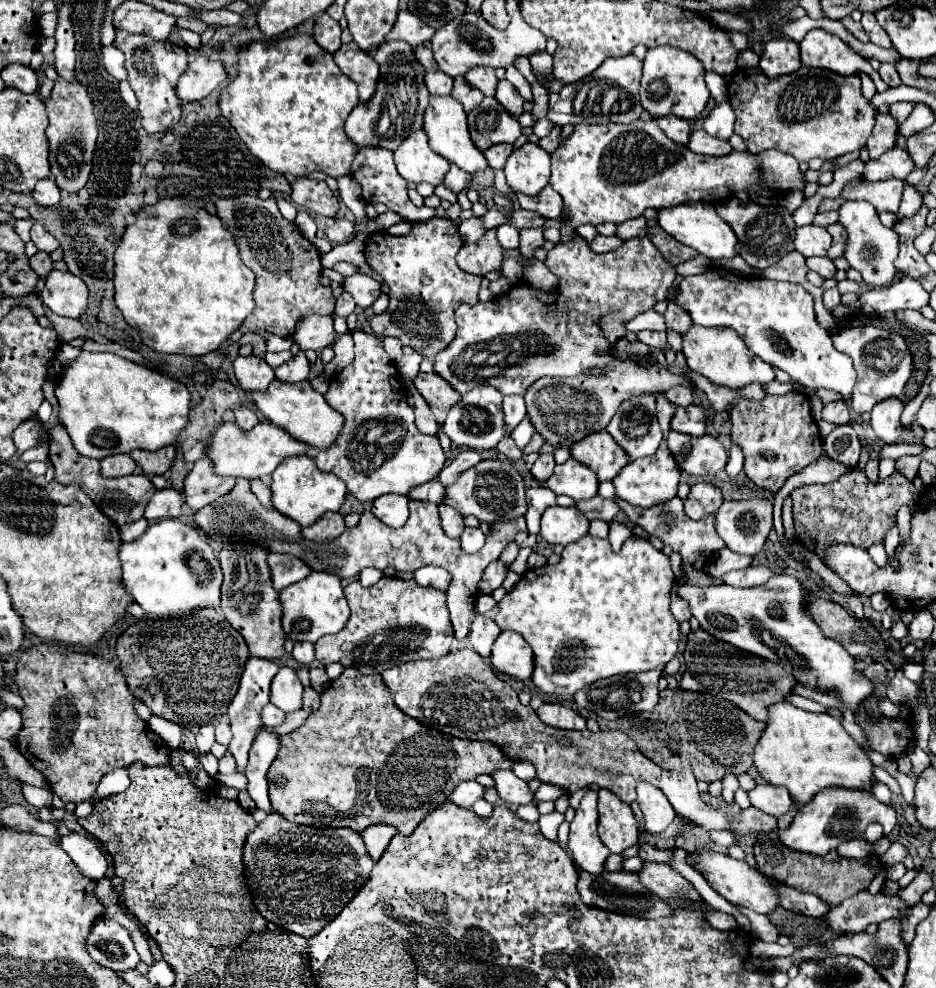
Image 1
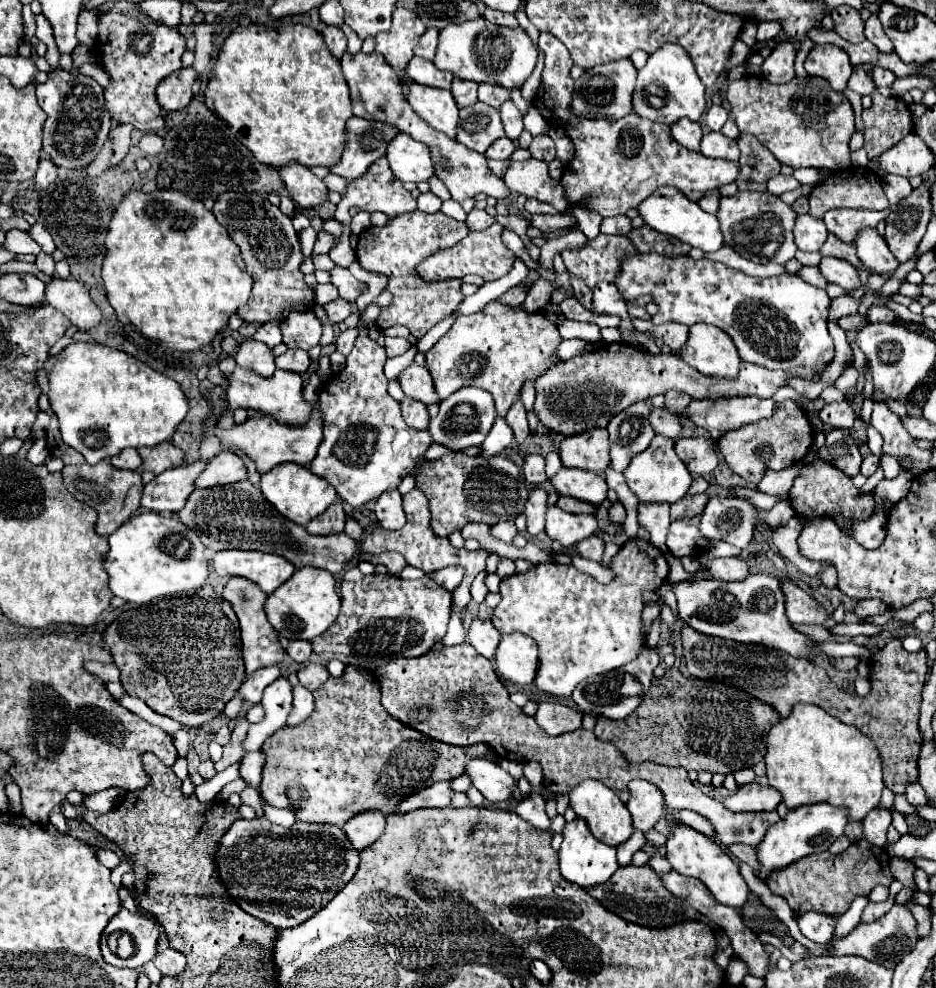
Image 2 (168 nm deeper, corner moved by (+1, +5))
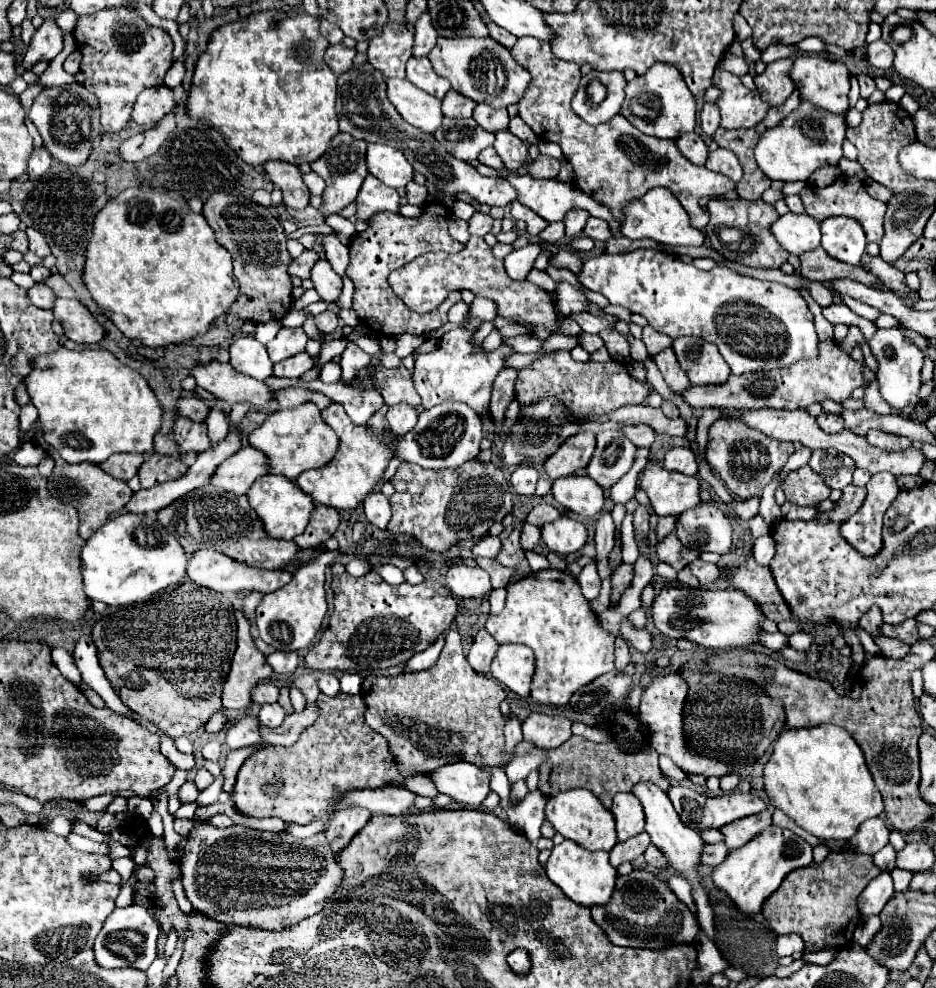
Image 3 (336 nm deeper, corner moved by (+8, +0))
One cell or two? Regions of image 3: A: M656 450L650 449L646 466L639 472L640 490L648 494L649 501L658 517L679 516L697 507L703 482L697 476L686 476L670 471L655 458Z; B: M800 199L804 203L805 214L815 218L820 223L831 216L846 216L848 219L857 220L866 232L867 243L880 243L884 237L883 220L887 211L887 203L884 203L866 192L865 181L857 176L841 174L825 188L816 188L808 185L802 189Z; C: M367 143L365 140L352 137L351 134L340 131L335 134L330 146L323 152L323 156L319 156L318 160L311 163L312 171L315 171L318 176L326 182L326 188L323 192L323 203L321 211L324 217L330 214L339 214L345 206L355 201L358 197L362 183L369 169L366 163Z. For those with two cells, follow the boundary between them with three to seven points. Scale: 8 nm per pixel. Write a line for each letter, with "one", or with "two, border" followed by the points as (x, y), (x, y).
A: one
B: one
C: one

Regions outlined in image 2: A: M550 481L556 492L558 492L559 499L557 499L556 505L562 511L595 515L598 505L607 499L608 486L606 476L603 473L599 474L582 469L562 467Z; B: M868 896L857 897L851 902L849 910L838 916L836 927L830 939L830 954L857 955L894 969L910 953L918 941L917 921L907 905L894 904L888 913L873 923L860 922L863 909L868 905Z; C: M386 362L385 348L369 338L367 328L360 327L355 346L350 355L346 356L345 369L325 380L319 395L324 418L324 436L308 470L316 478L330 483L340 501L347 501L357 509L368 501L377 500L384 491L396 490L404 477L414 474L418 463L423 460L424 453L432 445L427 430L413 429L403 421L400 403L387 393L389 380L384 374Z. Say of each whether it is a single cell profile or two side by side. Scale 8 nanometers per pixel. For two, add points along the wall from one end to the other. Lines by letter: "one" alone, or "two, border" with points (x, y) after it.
A: two, border (559, 496), (572, 496), (597, 506)
B: two, border (859, 921), (844, 936), (830, 941)
C: one

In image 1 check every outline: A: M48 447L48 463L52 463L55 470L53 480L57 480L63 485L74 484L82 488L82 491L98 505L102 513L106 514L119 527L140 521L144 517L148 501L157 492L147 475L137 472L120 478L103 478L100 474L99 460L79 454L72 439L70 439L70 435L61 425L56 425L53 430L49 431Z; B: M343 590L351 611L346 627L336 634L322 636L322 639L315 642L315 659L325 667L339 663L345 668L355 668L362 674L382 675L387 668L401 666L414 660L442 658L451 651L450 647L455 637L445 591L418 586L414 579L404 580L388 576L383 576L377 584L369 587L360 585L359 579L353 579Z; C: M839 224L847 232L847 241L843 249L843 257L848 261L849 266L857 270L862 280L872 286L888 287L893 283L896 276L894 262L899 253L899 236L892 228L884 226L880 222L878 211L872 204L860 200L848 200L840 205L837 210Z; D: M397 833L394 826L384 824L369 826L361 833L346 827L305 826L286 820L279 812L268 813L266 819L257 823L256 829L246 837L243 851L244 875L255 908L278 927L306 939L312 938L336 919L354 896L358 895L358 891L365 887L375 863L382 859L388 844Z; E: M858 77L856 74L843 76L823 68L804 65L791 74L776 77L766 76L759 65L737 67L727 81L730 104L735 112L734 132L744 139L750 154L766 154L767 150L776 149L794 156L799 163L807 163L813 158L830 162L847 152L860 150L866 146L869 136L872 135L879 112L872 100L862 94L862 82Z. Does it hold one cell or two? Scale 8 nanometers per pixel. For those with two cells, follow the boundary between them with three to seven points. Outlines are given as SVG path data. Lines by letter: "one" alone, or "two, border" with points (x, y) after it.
A: one
B: one
C: one
D: two, border (361, 833), (365, 849), (374, 863)
E: one

